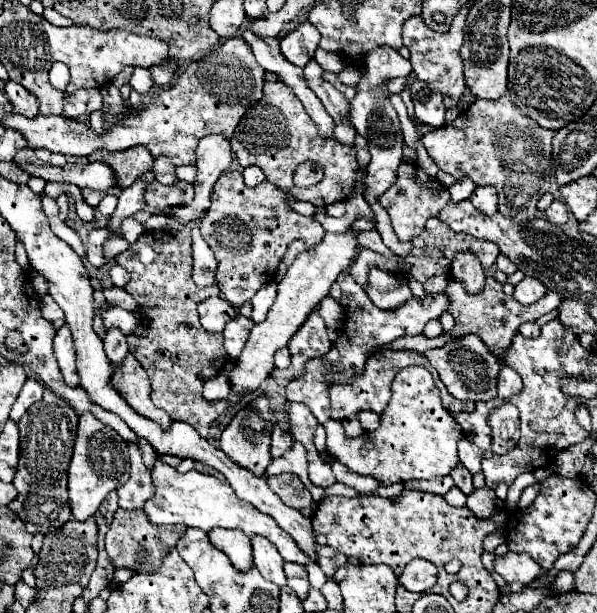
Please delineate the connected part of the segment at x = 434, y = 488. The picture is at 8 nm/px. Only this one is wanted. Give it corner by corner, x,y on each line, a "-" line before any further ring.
446,475
446,477
436,477
432,481
408,481
404,485
406,485
406,489
416,489
416,491
424,491
424,493
444,495
454,485
454,481

